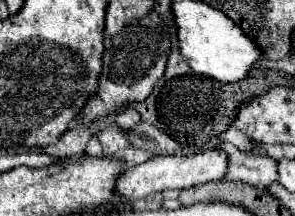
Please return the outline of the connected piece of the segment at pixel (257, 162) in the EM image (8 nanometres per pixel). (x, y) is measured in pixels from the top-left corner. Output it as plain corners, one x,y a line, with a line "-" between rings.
232,143
212,145
212,149
226,151
226,155
228,155
230,165
226,169
226,177
224,177
226,181
242,181
242,183
250,183
254,187
264,187
264,185
278,181
276,161
270,157
242,153

